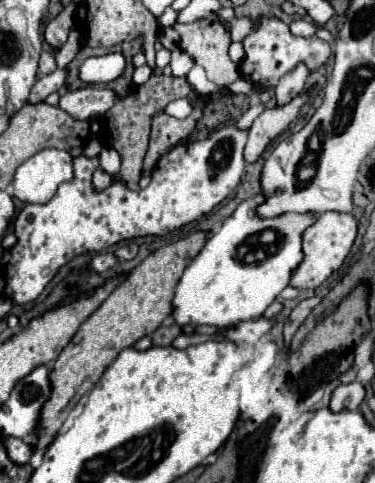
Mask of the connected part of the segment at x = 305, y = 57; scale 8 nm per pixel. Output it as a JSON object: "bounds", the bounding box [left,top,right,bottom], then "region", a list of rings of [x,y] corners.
{"bounds":[238,17,332,105],"region":[[[260,17],[256,19],[256,27],[252,33],[248,33],[242,39],[244,45],[244,59],[238,65],[238,71],[254,85],[258,87],[258,99],[262,105],[266,105],[272,97],[272,89],[278,85],[278,79],[282,75],[290,73],[298,63],[306,63],[310,71],[316,71],[318,67],[324,67],[332,57],[332,47],[318,39],[318,37],[296,37],[292,35],[290,27],[282,23],[276,17]]]}

